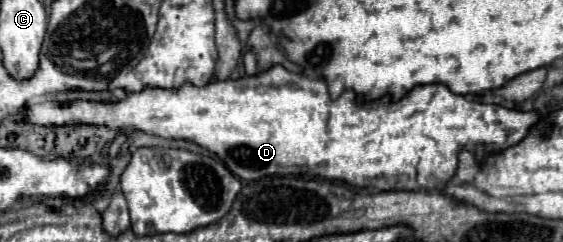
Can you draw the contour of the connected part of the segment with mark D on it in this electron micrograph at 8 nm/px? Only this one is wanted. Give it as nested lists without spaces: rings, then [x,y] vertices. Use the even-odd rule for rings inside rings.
[[[273,66],[257,76],[239,80],[211,82],[203,88],[183,84],[179,90],[143,90],[139,94],[125,94],[121,102],[101,104],[77,100],[69,104],[41,102],[27,110],[31,122],[53,124],[99,124],[109,128],[137,128],[163,138],[185,138],[209,152],[217,154],[223,164],[243,180],[259,180],[263,176],[311,174],[329,180],[341,180],[351,186],[373,186],[381,192],[389,190],[441,190],[457,172],[457,154],[469,150],[477,162],[489,154],[503,152],[519,144],[543,116],[537,112],[509,110],[497,104],[481,104],[453,94],[445,84],[415,86],[401,100],[393,102],[383,96],[369,102],[357,102],[357,94],[347,90],[337,100],[331,100],[323,78],[309,78],[305,74],[287,72],[283,66]]]

